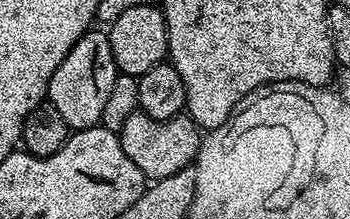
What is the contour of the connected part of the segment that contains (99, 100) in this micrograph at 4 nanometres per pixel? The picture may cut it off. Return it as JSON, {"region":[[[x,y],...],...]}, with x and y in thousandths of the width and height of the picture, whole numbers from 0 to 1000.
{"region":[[[260,132],[226,169],[217,205],[206,205],[194,260],[183,260],[183,279],[154,306],[149,370],[131,411],[137,461],[211,598],[283,575],[320,370],[331,370],[340,338],[320,260],[311,155],[300,137]]]}

